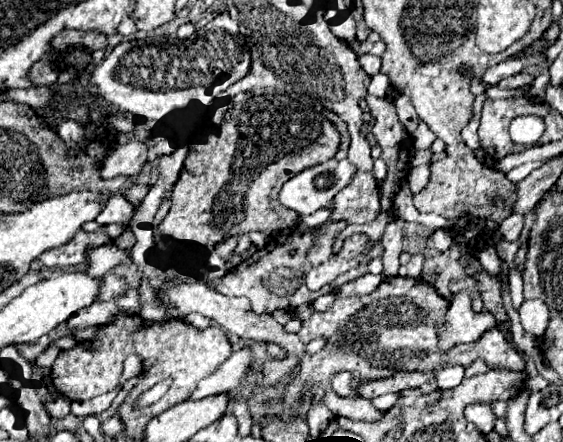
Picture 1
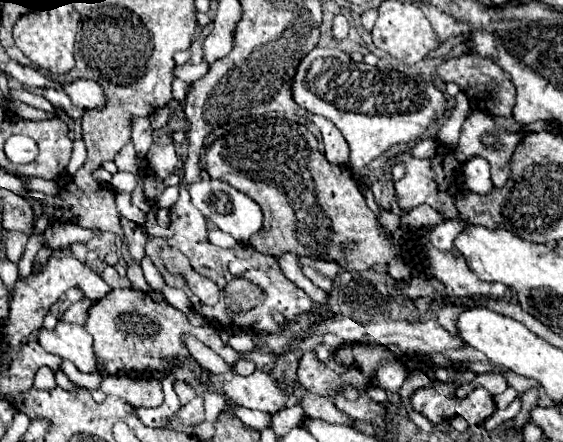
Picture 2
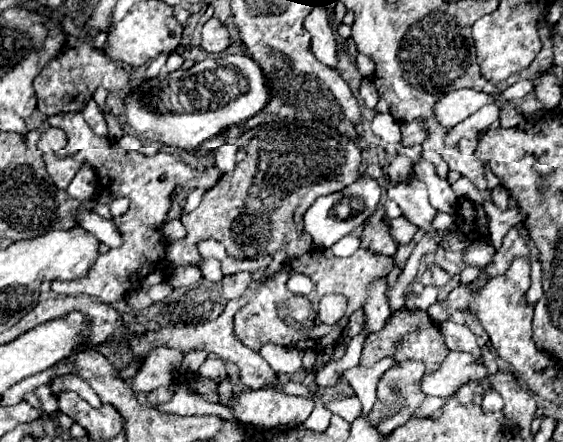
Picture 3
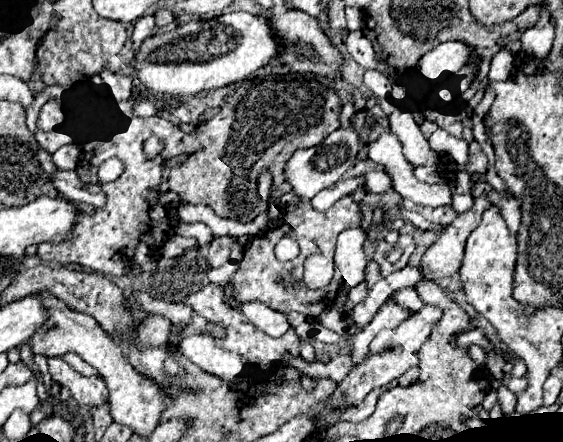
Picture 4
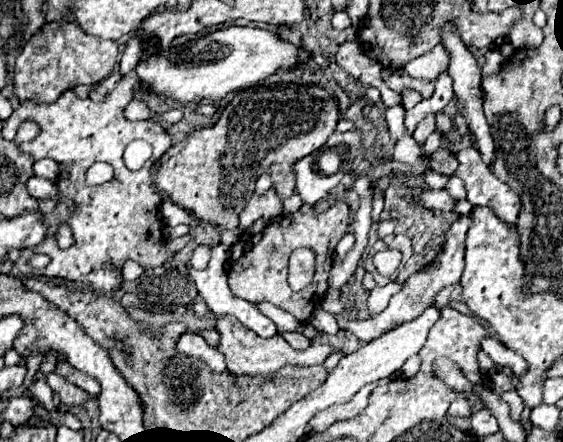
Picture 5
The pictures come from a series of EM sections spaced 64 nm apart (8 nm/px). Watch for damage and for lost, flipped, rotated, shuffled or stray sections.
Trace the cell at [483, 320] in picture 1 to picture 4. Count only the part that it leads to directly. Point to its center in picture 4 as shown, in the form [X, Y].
[377, 370]

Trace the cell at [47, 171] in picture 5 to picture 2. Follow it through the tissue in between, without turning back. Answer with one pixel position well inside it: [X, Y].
[474, 175]

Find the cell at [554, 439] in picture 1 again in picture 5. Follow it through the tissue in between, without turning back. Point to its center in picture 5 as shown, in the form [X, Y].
[534, 325]

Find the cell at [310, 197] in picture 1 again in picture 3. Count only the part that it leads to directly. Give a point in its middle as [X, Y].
[332, 217]

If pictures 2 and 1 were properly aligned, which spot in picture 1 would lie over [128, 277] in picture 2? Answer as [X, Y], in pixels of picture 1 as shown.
[398, 264]

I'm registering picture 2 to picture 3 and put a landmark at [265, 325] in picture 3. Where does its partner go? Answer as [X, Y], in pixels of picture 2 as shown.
[272, 308]

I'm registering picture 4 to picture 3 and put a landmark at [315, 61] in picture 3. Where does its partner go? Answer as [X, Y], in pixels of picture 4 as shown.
[306, 16]

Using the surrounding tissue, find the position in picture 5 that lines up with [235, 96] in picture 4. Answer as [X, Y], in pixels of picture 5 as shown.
[227, 108]

